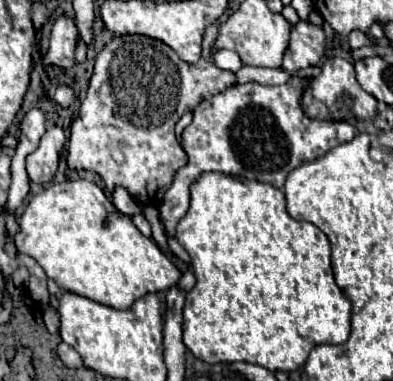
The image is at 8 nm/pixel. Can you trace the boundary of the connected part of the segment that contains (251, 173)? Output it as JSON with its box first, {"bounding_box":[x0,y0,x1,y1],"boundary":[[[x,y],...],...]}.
{"bounding_box":[160,77,356,235],"boundary":[[[292,77],[286,85],[234,85],[194,109],[192,123],[182,133],[182,147],[188,155],[188,165],[174,175],[172,187],[160,205],[160,219],[166,233],[174,235],[176,223],[190,207],[190,185],[202,173],[220,171],[260,183],[282,187],[286,175],[304,161],[314,161],[332,147],[348,143],[356,129],[348,121],[318,121],[308,119],[300,107],[302,79]]]}

